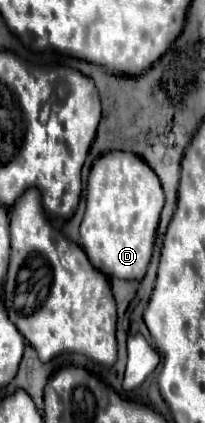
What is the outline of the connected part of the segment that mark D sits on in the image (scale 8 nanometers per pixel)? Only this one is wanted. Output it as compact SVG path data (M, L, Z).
M108 152L100 156L86 184L86 212L80 224L80 244L94 268L124 280L142 280L152 258L154 236L164 206L158 176L136 154Z

